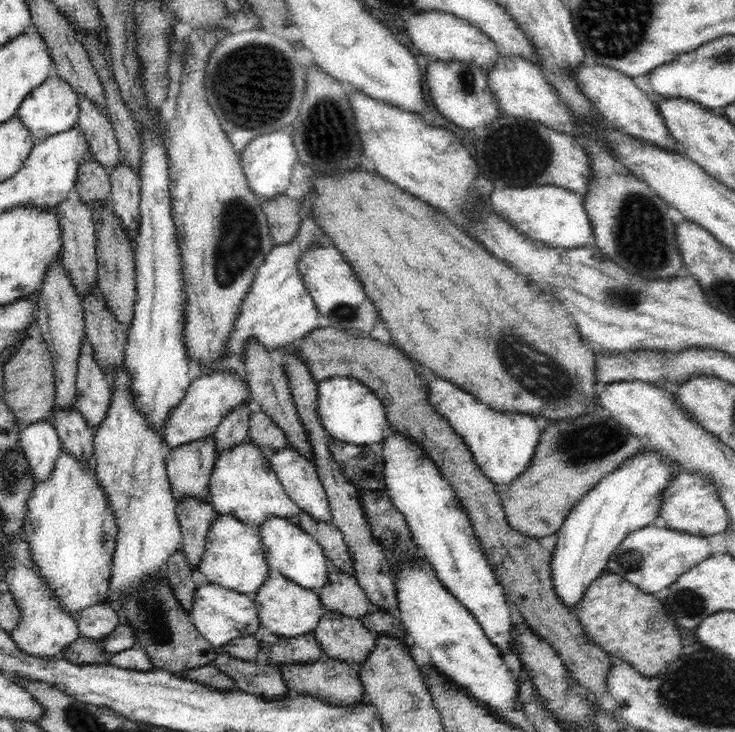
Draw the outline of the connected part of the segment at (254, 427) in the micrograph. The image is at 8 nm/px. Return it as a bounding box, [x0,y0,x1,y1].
[247,411,289,453]

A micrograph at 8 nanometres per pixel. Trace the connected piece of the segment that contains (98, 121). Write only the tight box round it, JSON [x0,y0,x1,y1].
[76,95,123,173]

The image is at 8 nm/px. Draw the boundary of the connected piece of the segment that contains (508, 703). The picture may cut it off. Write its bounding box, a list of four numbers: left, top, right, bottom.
[396,558,519,708]

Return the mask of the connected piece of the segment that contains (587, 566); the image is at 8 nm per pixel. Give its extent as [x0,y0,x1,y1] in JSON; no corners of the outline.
[551,447,679,614]

